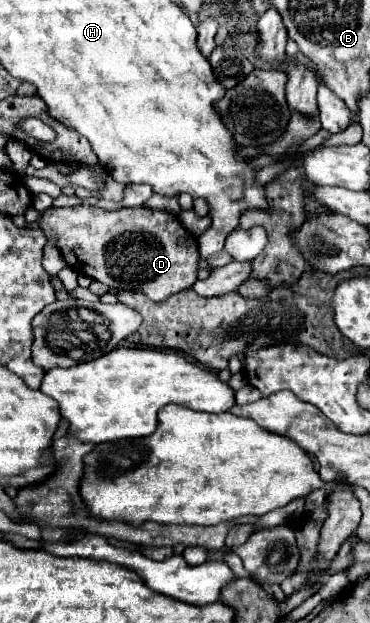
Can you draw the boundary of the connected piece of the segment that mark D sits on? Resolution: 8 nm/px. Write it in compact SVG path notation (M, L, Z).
M74 206L74 208L50 208L38 220L46 238L58 240L58 248L70 268L82 272L98 282L110 286L110 290L136 290L154 302L162 302L168 296L190 288L196 282L198 272L198 244L180 224L180 220L164 210L150 208L120 208L114 212L102 210L98 206Z

